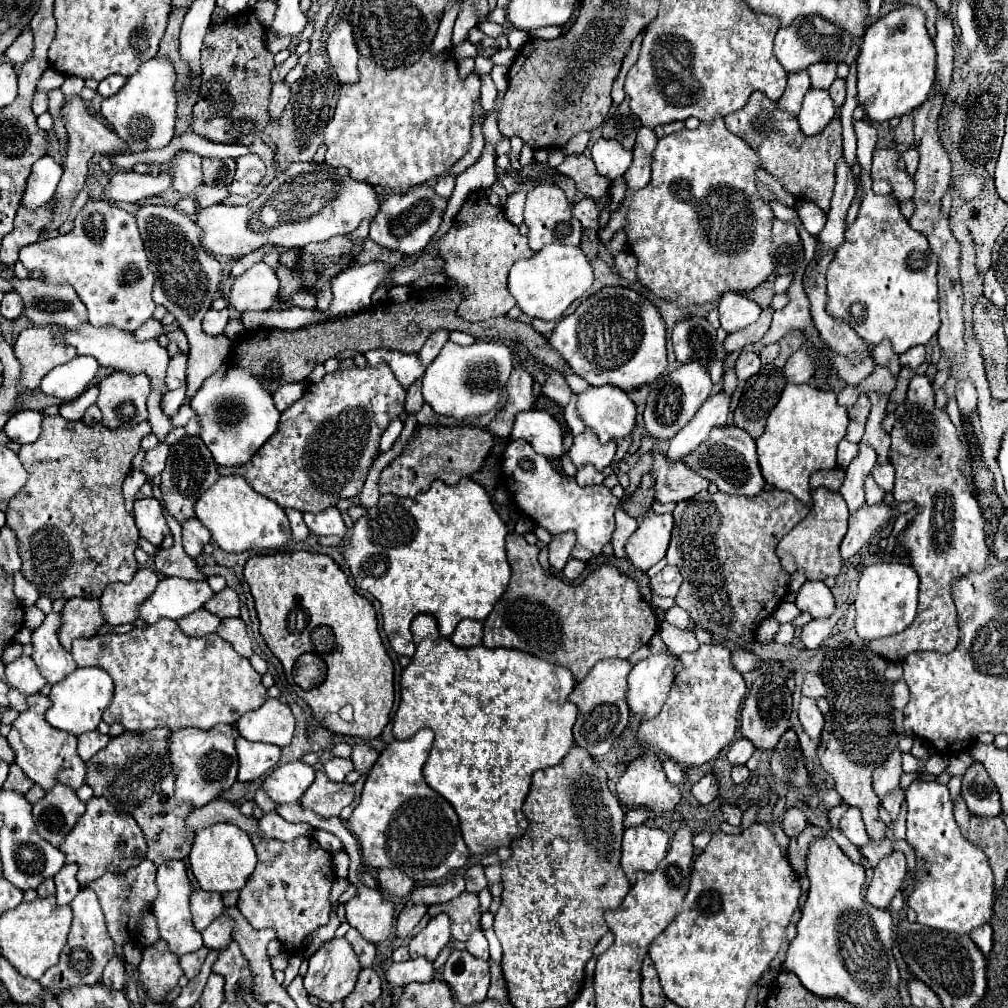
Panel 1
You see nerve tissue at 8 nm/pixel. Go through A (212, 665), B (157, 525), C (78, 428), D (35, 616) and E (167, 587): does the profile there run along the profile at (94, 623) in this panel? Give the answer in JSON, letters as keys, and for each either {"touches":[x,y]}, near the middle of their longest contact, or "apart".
{"A":{"touches":[81,637]},"B":"apart","C":{"touches":[82,597]},"D":"apart","E":"apart"}

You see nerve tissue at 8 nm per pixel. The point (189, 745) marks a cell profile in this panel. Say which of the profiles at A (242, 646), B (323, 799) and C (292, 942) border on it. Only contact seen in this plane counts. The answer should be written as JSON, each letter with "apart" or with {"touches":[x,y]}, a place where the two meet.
{"A":"apart","B":"apart","C":{"touches":[206,804]}}

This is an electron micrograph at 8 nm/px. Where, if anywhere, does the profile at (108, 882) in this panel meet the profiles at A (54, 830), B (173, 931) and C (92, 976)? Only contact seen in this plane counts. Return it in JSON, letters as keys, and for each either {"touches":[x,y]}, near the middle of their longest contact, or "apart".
{"A":"apart","B":{"touches":[155,886]},"C":{"touches":[103,914]}}

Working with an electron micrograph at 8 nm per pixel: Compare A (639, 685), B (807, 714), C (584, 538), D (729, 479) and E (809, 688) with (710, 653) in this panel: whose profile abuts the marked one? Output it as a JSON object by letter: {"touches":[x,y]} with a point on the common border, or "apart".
{"A":{"touches":[663,703]},"B":"apart","C":"apart","D":"apart","E":"apart"}

